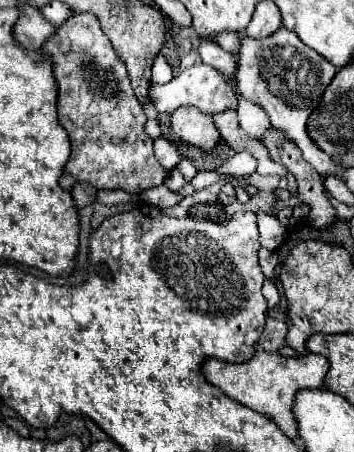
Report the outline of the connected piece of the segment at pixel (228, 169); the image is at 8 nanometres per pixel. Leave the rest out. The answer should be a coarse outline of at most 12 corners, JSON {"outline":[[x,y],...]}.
{"outline":[[235,153],[217,167],[219,175],[251,175],[257,161],[249,153]]}

